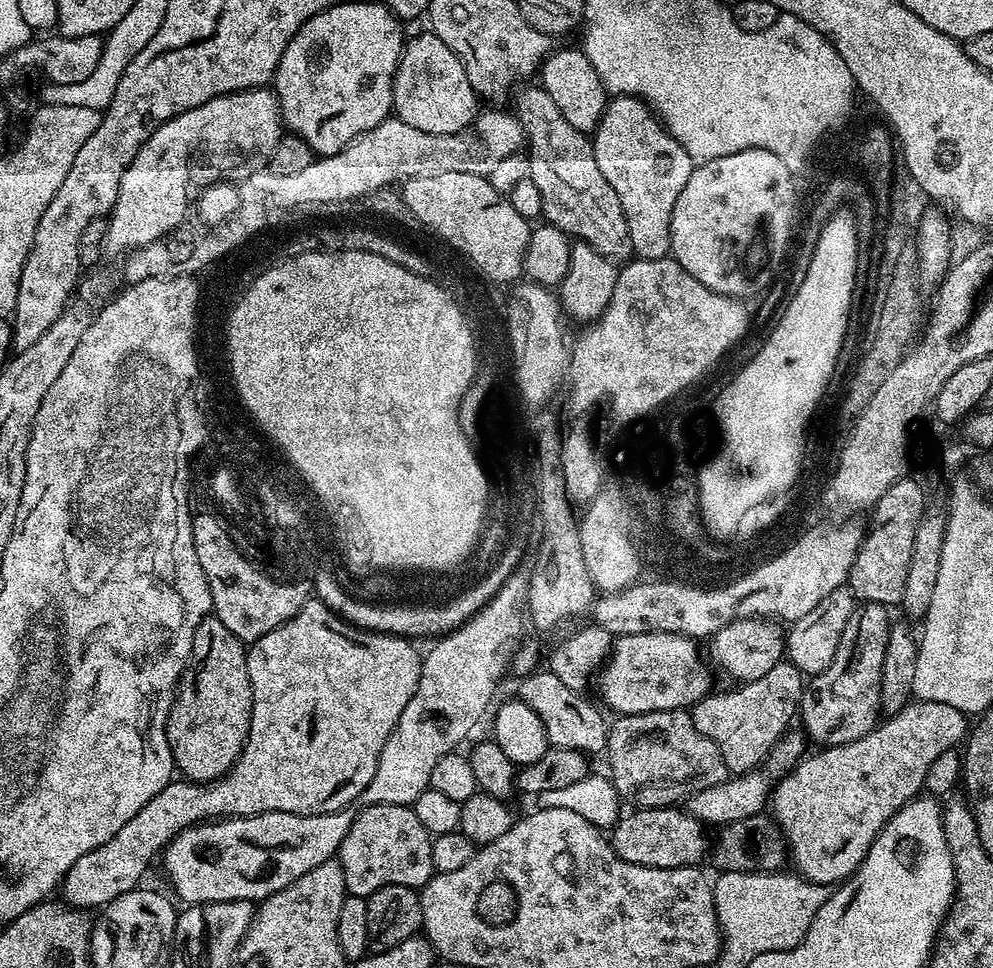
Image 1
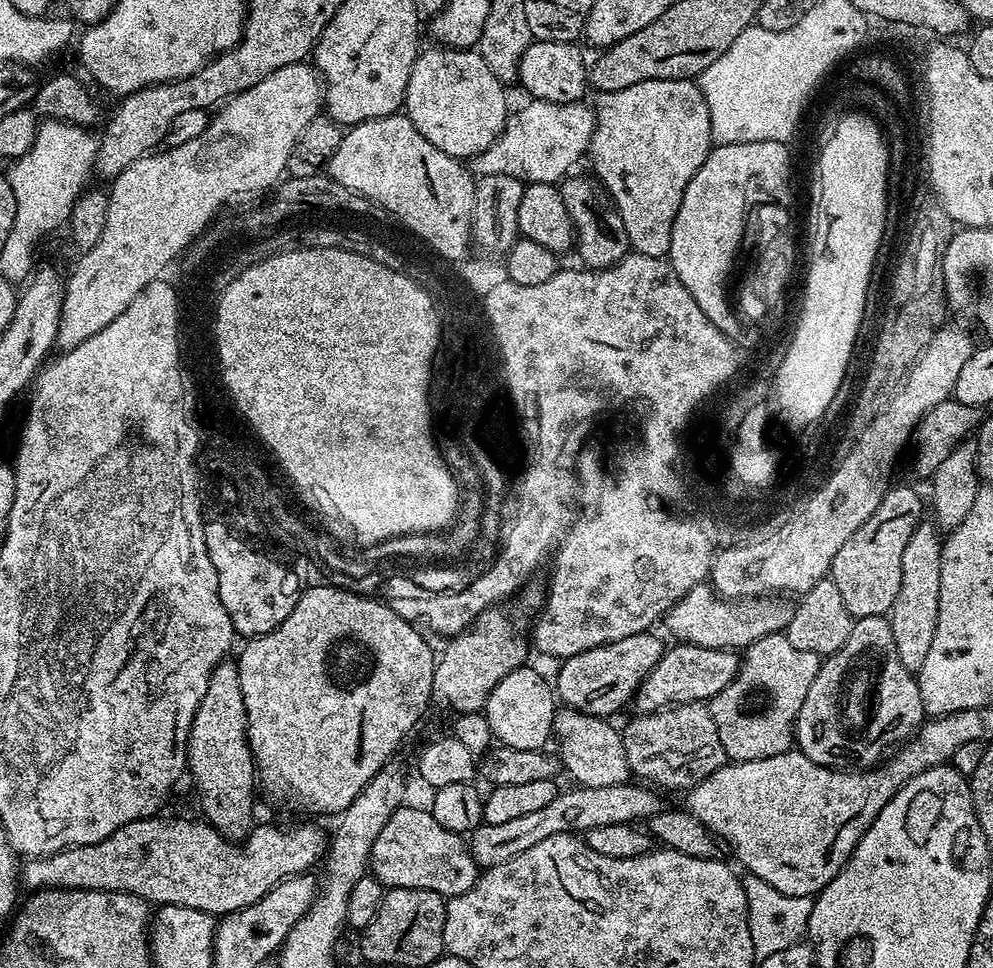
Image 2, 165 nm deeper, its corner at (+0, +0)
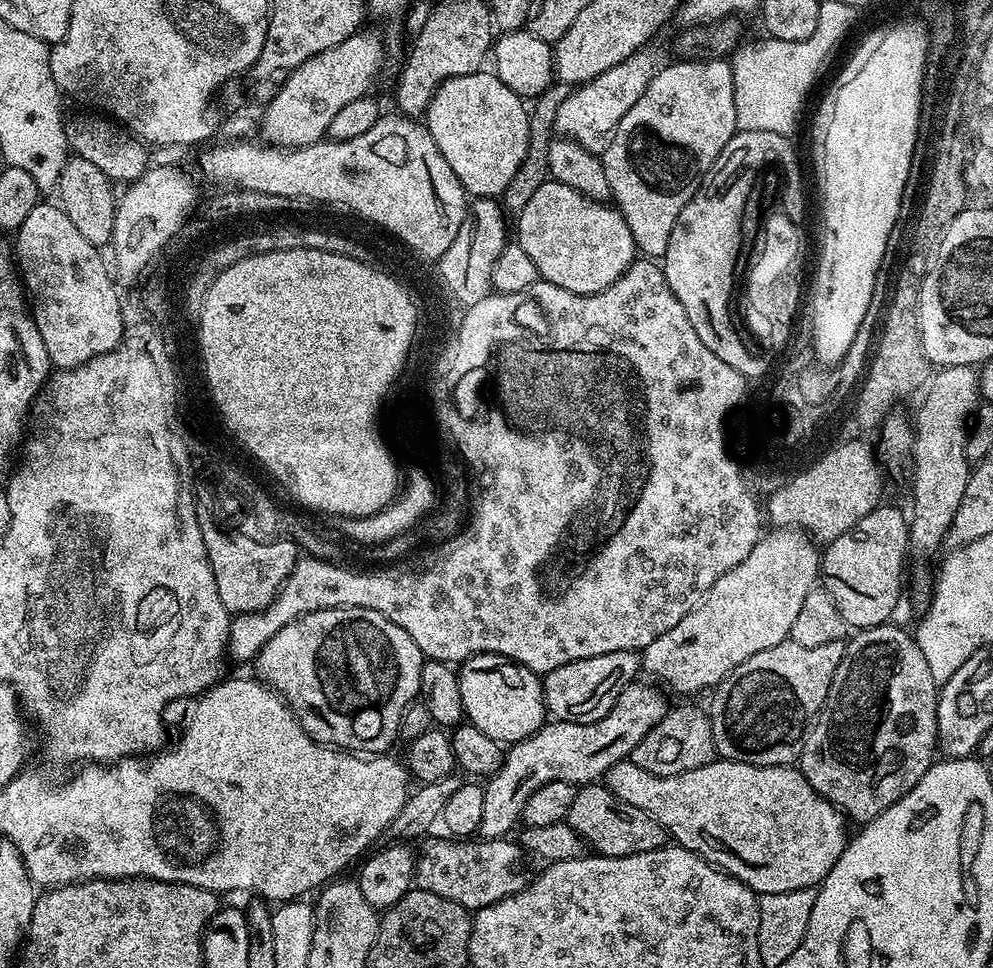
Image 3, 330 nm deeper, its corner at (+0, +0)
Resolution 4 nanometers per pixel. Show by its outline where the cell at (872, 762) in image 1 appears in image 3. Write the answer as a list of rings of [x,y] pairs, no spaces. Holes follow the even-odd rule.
[[[717,758],[711,760],[706,766],[698,766],[698,770],[686,770],[677,776],[655,776],[646,770],[642,770],[636,763],[631,760],[618,762],[613,768],[609,768],[606,777],[606,787],[612,791],[622,802],[630,802],[630,806],[638,806],[638,810],[646,810],[661,826],[668,831],[669,837],[679,847],[696,852],[703,860],[714,865],[722,872],[728,873],[734,879],[742,881],[746,887],[752,889],[757,894],[782,894],[790,890],[802,890],[803,888],[816,888],[823,884],[826,874],[838,862],[842,850],[850,839],[849,825],[846,823],[846,817],[843,812],[839,811],[836,805],[832,804],[826,798],[822,798],[806,782],[806,778],[801,774],[799,767],[779,764],[778,766],[758,766],[757,764],[747,764],[737,760],[726,760]]]

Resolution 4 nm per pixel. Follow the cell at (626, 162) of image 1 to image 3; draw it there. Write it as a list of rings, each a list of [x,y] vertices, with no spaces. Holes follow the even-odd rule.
[[[724,58],[692,59],[681,59],[681,64],[665,63],[650,86],[646,86],[642,98],[626,110],[622,122],[618,122],[612,132],[610,146],[602,153],[614,207],[626,218],[630,234],[634,234],[637,253],[644,258],[664,257],[666,246],[670,246],[670,234],[674,234],[674,222],[678,222],[678,214],[686,210],[686,202],[694,198],[700,189],[700,181],[738,131],[731,63]]]

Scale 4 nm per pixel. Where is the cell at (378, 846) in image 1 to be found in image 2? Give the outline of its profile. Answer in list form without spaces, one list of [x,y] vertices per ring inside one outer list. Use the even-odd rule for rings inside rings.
[[[408,807],[394,810],[378,838],[374,838],[368,859],[371,875],[385,889],[425,888],[445,898],[461,896],[470,890],[470,886],[476,884],[478,866],[468,851],[465,837],[446,830],[446,826],[438,826],[427,807]]]

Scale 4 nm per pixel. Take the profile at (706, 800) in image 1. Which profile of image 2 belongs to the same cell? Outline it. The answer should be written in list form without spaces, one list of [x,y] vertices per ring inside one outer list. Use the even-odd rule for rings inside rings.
[[[635,783],[590,786],[589,788],[572,786],[569,792],[557,791],[554,802],[549,802],[547,806],[533,810],[530,814],[522,814],[519,818],[513,818],[511,822],[479,824],[467,837],[468,851],[472,853],[474,862],[481,869],[493,868],[502,862],[510,862],[510,858],[522,854],[522,850],[530,850],[530,846],[535,846],[554,834],[563,832],[583,834],[594,830],[594,826],[646,822],[649,817],[664,811],[666,801],[660,797],[663,795],[659,791]]]

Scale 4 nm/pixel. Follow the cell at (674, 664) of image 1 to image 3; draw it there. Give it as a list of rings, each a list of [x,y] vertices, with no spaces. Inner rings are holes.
[[[618,650],[614,654],[598,654],[598,658],[582,658],[578,662],[566,662],[558,670],[543,673],[544,706],[552,720],[565,720],[575,724],[594,722],[608,713],[612,701],[622,694],[626,685],[642,672],[640,652]]]

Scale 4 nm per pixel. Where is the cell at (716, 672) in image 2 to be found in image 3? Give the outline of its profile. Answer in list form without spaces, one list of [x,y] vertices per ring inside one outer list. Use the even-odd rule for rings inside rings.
[[[640,683],[626,685],[622,694],[618,694],[618,698],[612,701],[608,713],[594,722],[575,724],[552,720],[525,740],[511,745],[500,769],[493,776],[487,777],[483,785],[486,802],[482,809],[479,835],[486,840],[507,837],[511,833],[508,831],[515,824],[521,823],[520,814],[526,798],[530,798],[534,790],[546,786],[546,782],[570,782],[583,786],[607,777],[609,768],[629,759],[634,746],[638,746],[638,742],[642,742],[642,738],[654,730],[654,726],[668,713],[670,707],[670,701],[667,700],[669,697],[655,683]]]

